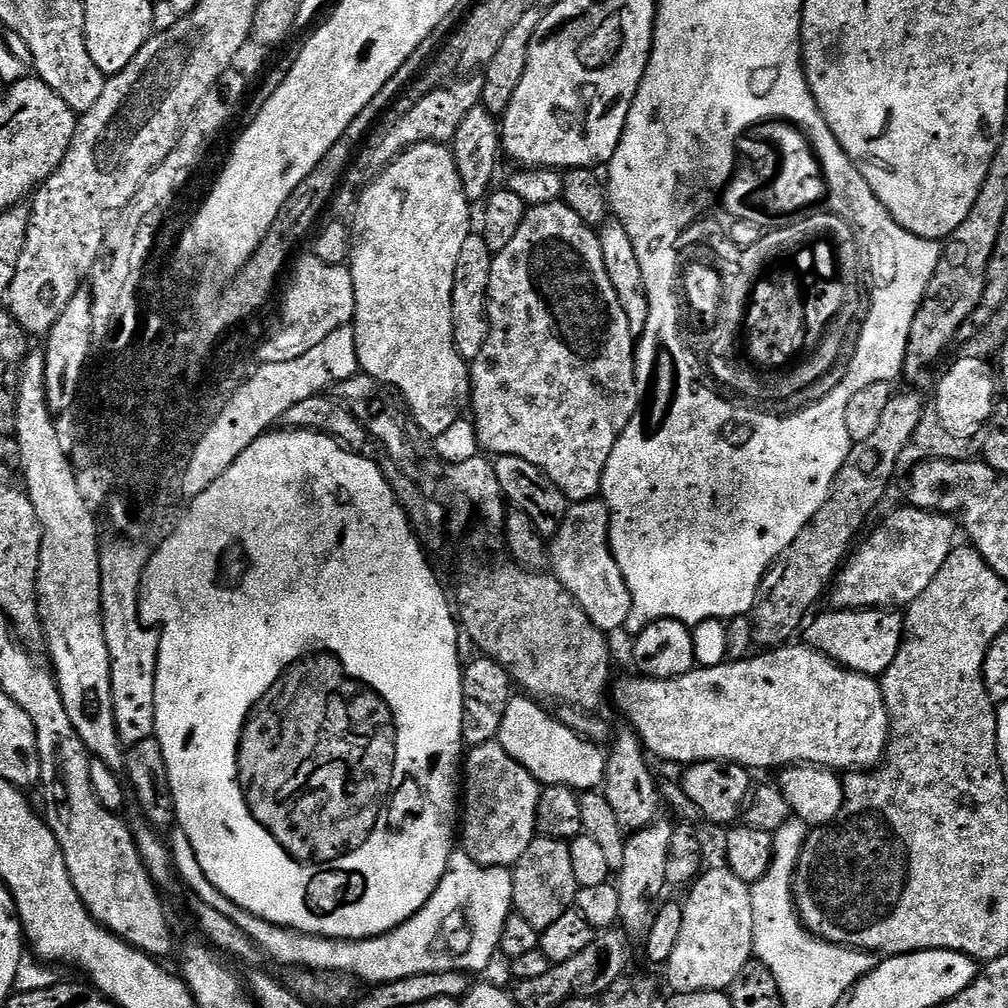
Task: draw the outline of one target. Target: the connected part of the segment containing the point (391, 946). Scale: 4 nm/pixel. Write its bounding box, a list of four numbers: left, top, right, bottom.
[170,830,513,986]

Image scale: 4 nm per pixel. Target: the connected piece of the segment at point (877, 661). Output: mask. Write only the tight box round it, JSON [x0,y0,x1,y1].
[803,608,904,678]

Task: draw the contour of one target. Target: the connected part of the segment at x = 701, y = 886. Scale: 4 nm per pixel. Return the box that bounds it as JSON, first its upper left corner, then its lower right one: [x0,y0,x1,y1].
[664,866,754,993]

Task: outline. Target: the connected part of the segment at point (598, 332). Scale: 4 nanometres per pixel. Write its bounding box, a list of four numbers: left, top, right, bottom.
[470,202,634,502]

